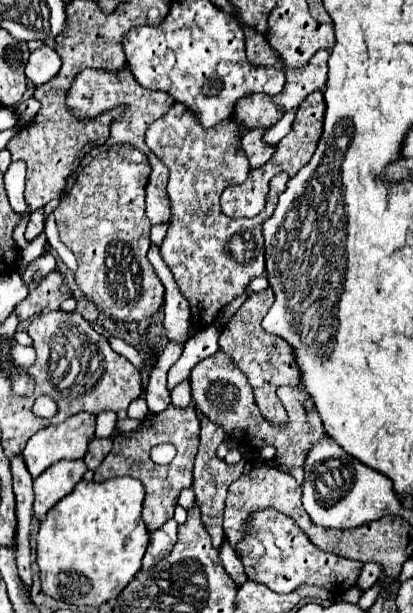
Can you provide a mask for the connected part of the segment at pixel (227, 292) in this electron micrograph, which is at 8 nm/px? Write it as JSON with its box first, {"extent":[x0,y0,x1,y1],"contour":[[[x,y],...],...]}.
{"extent":[146,104,288,330],"contour":[[[172,104],[170,110],[146,130],[146,146],[170,168],[166,190],[172,204],[172,218],[160,254],[188,300],[192,324],[198,330],[210,326],[218,312],[240,296],[254,276],[266,272],[262,224],[272,216],[278,196],[286,190],[288,182],[286,172],[270,182],[268,202],[262,214],[242,220],[224,216],[220,210],[222,190],[242,184],[250,172],[250,164],[238,150],[238,142],[238,130],[234,130],[232,118],[220,122],[214,130],[202,130],[194,122],[194,114],[178,104]]]}

